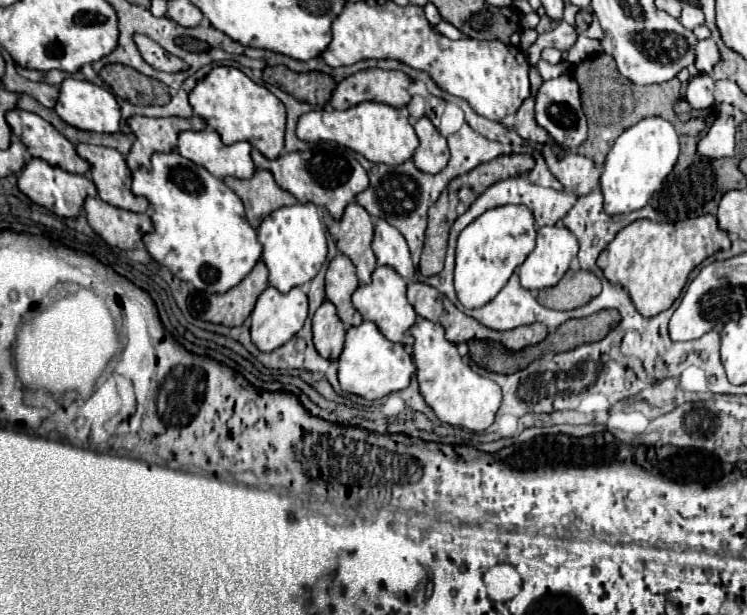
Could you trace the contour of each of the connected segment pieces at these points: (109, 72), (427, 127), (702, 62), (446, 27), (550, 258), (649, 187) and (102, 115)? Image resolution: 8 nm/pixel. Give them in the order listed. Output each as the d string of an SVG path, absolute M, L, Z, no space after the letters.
M105 65L99 71L99 77L111 87L117 97L131 101L133 105L167 105L169 89L157 79L151 79L131 67L123 65Z
M423 117L415 123L415 133L419 137L419 147L413 155L413 163L423 173L439 173L449 161L449 149L445 137L433 127L433 123Z
M705 39L697 43L697 61L695 67L701 71L711 71L721 61L721 53L717 51L717 45L713 39Z
M441 21L441 23L437 23L437 25L433 25L435 27L435 31L437 33L441 33L441 35L445 35L445 37L449 37L449 39L461 39L461 37L465 37L459 29L455 29L451 23L447 23L447 21Z
M541 227L537 231L537 245L519 267L521 285L529 291L547 289L559 283L569 269L571 259L577 255L579 245L575 235L561 227Z
M647 117L637 125L625 129L613 143L601 175L601 193L605 197L605 211L631 213L649 203L651 195L661 187L663 179L675 167L679 155L679 135L673 125L661 117Z
M67 77L61 85L61 93L55 105L57 115L69 123L71 127L83 129L83 131L95 131L95 133L115 133L119 131L119 121L121 121L121 109L111 91L105 87L99 87L89 81L79 81L73 77Z

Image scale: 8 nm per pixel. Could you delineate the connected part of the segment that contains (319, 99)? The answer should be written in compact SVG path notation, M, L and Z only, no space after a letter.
M283 65L265 67L263 81L269 85L277 85L281 91L293 95L295 99L317 107L325 105L331 97L331 91L335 89L335 81L331 75L319 71L295 73Z

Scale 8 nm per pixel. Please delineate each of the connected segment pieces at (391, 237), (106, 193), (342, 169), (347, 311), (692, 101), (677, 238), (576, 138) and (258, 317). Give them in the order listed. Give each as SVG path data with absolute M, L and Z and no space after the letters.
M383 219L375 225L373 251L377 257L377 265L389 265L405 279L415 277L415 267L405 237Z
M77 145L77 155L91 165L91 179L97 185L99 197L119 209L133 213L145 213L149 201L133 195L131 171L117 149L97 145Z
M339 147L339 167L327 157L317 157L315 153L285 153L279 155L277 159L265 159L265 155L261 155L257 149L251 151L251 159L255 163L255 167L259 169L267 169L273 173L275 181L279 187L283 187L285 191L293 193L301 203L315 203L319 207L325 207L333 219L341 219L345 207L355 201L355 197L365 191L365 187L369 187L369 177L367 171L361 167L361 163L355 159L351 149Z
M339 253L329 263L329 269L325 275L325 291L327 291L327 299L337 307L337 315L345 323L345 327L363 323L361 315L351 303L351 295L353 291L357 291L357 287L359 287L359 279L355 275L355 267L351 259Z
M691 77L687 85L685 99L693 109L709 109L715 107L715 95L713 95L713 77Z
M701 215L679 223L655 223L649 219L633 221L623 227L609 247L599 255L597 265L609 283L621 283L645 317L655 317L669 309L681 295L689 273L717 251L731 247L729 235L719 229L715 215Z
M561 75L541 85L537 101L535 101L535 119L543 129L547 129L547 133L561 147L577 149L587 139L587 117L581 109L579 85L571 75Z
M267 287L251 313L251 341L257 345L259 351L271 353L291 341L303 327L307 319L307 295L301 287L293 287L289 293L279 293L275 287Z

